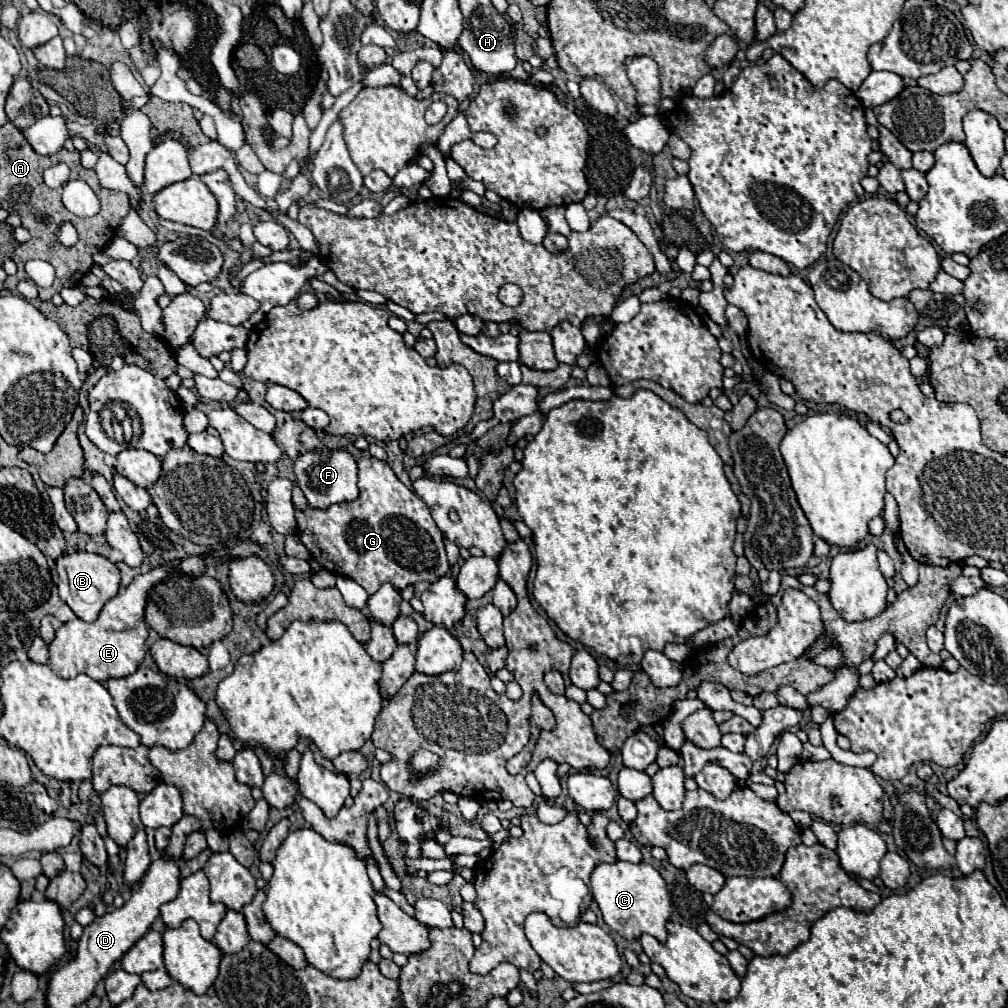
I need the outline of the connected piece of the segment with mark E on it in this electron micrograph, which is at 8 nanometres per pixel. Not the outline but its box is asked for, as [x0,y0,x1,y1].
[47,555,207,681]

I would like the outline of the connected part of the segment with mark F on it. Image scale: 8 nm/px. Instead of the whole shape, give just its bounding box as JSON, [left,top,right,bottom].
[293,449,359,509]

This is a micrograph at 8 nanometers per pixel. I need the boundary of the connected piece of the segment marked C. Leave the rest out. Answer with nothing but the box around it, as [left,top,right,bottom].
[591,863,671,943]

